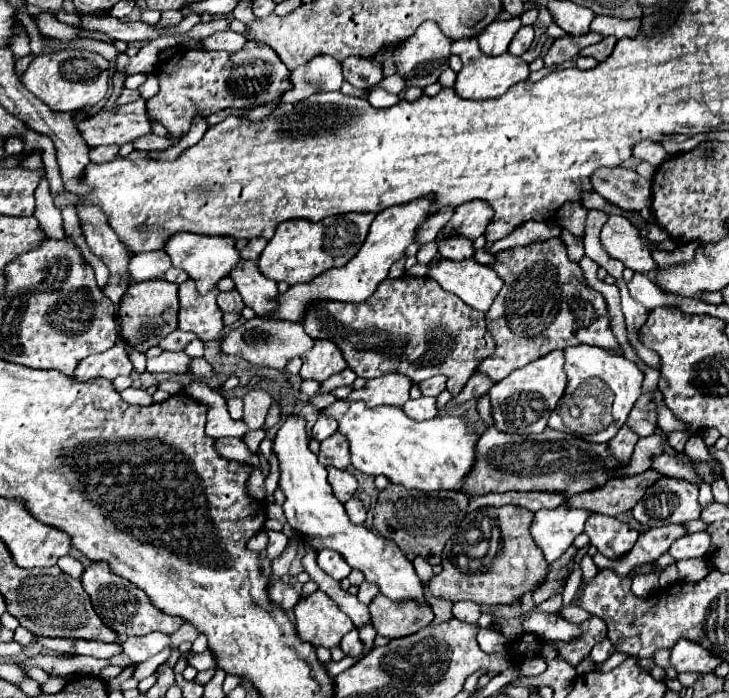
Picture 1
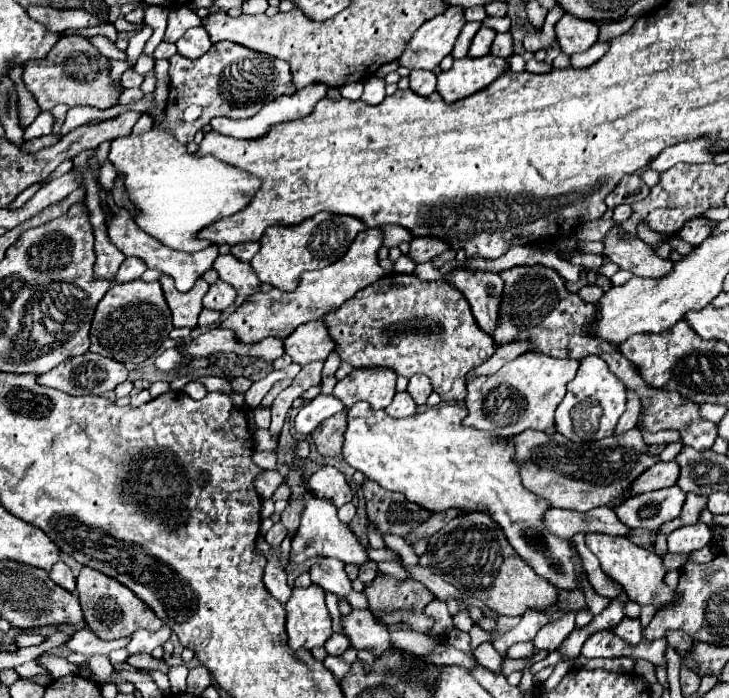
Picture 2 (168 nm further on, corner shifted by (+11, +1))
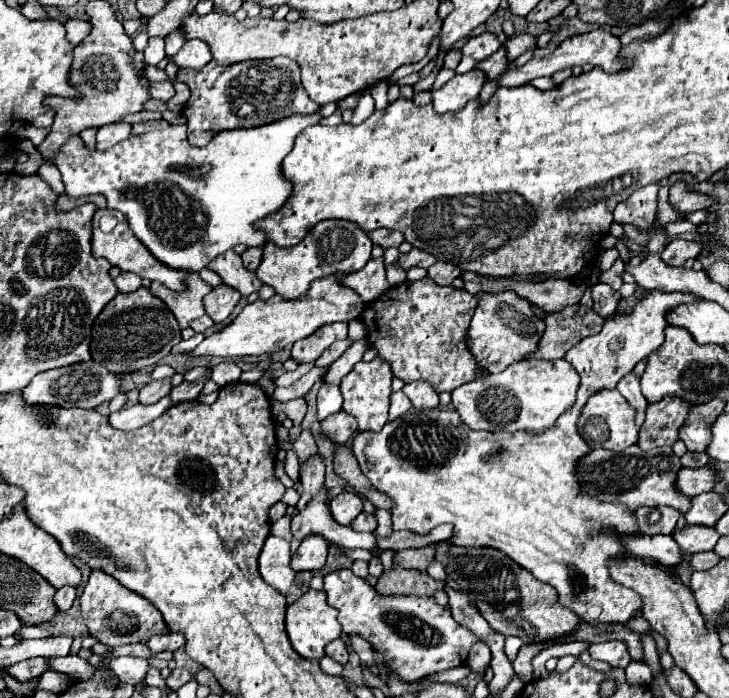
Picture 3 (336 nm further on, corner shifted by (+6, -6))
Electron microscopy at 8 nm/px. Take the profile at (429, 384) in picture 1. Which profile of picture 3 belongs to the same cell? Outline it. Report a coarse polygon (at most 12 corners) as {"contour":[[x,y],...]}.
{"contour":[[429,382],[403,386],[415,408],[435,408],[439,392]]}

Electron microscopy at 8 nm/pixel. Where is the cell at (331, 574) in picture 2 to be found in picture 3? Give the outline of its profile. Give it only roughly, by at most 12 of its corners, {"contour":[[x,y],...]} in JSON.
{"contour":[[325,576],[347,636],[403,682],[467,662],[483,638],[433,596]]}

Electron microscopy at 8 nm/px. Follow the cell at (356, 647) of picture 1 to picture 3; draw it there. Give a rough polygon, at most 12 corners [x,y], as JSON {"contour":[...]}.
{"contour":[[341,638],[325,646],[325,654],[347,664],[347,648]]}

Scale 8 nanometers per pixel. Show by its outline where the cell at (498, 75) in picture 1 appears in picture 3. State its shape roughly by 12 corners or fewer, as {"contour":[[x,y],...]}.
{"contour":[[481,70],[455,74],[433,90],[435,112],[453,112],[475,100],[485,84]]}

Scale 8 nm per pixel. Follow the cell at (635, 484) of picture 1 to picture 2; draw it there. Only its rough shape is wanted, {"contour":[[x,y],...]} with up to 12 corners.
{"contour":[[658,461],[628,487],[628,497],[676,485],[678,465]]}

